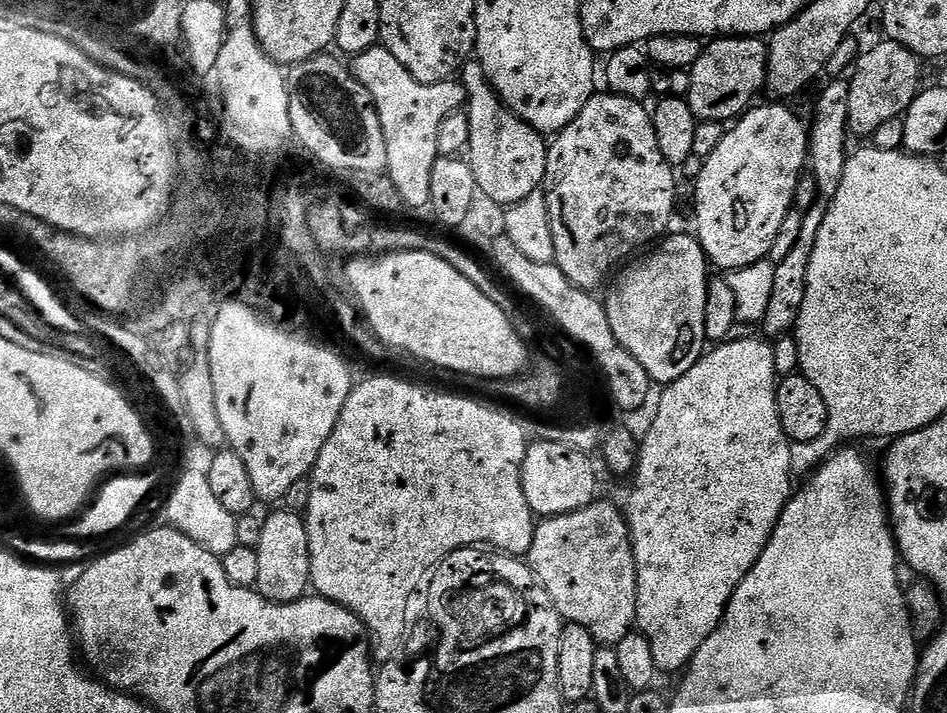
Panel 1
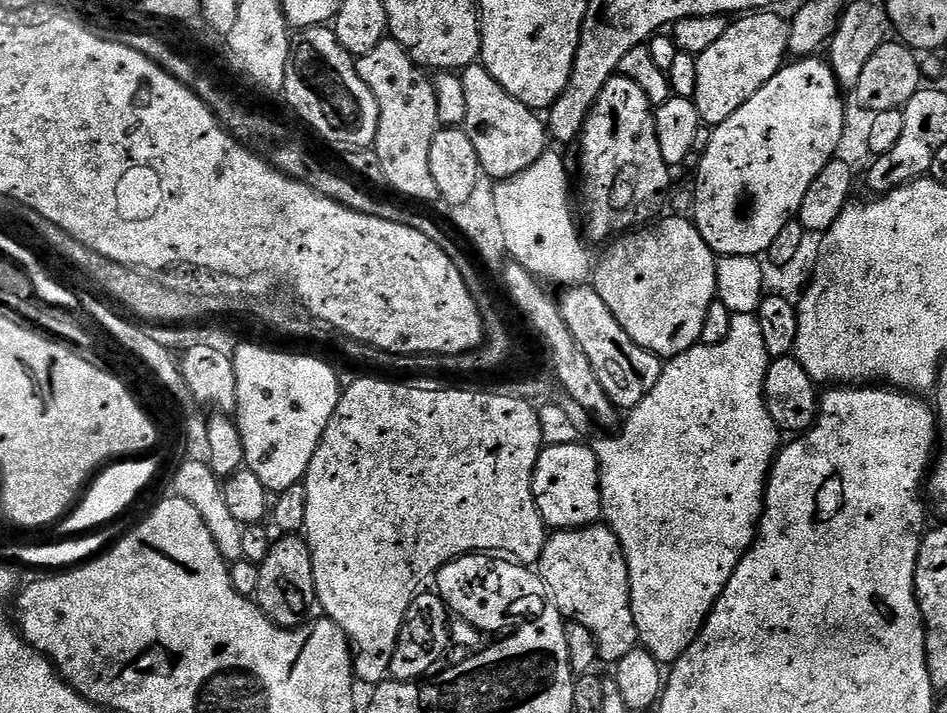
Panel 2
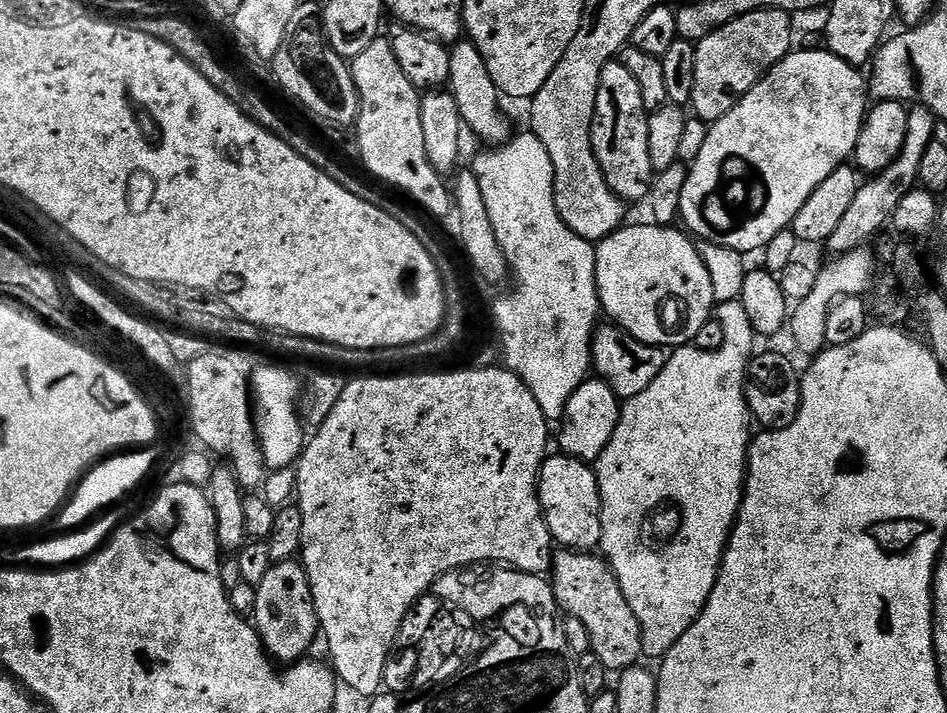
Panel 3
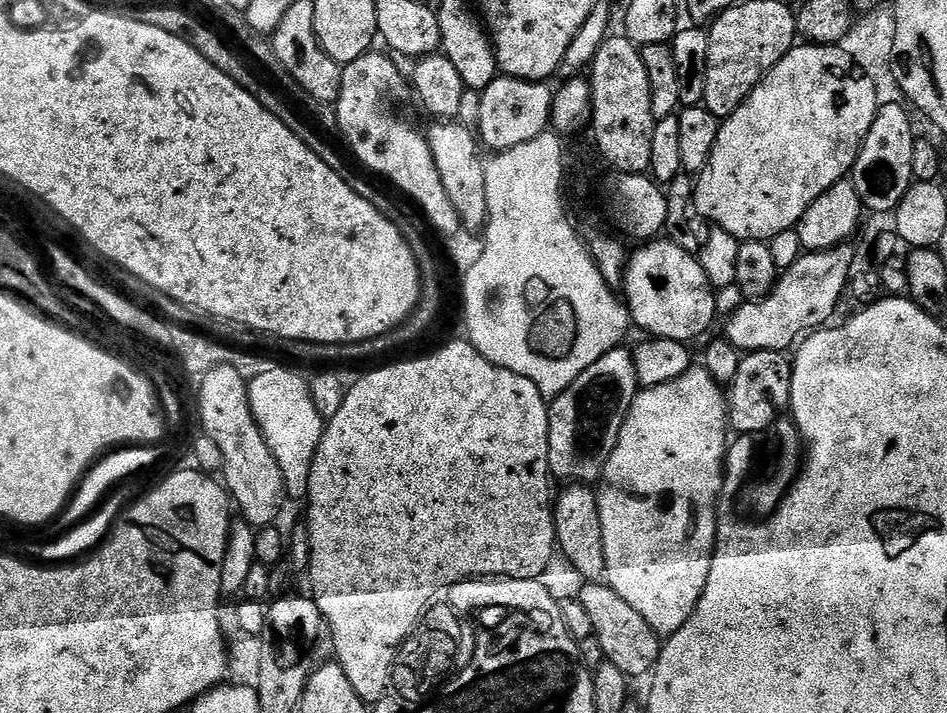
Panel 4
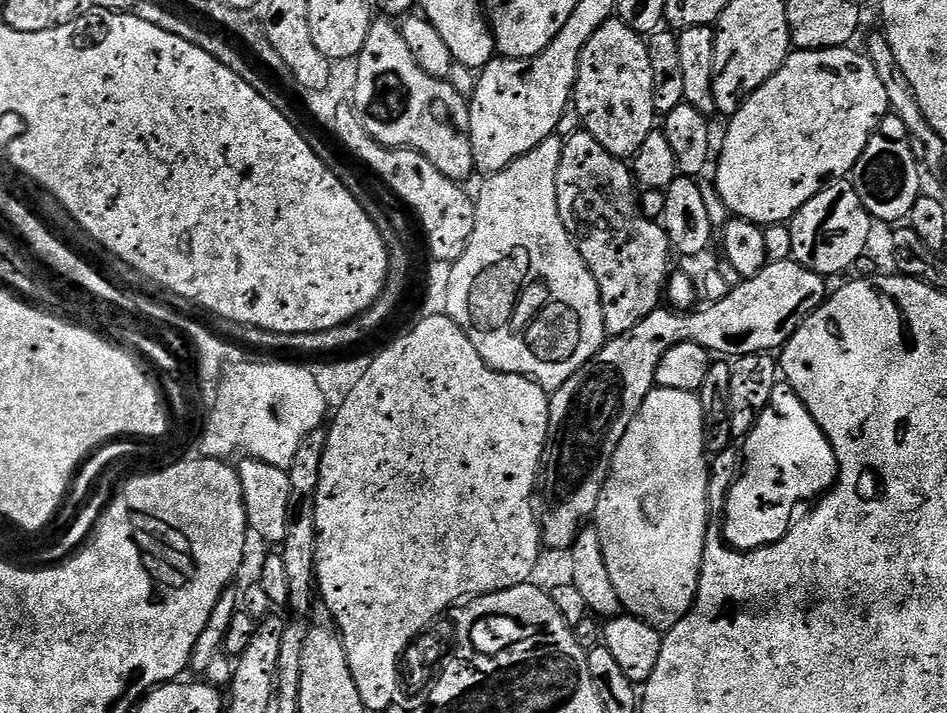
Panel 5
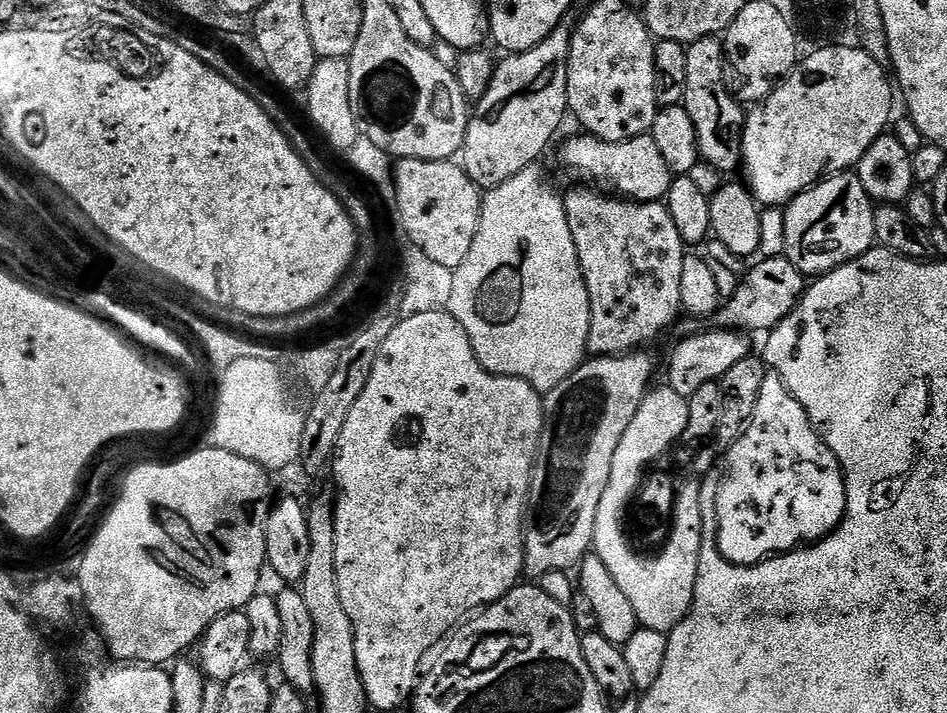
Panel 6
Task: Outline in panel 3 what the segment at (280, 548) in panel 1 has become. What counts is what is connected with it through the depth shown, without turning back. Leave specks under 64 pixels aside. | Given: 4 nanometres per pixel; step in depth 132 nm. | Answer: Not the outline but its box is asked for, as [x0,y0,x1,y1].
[254,559,320,666]

